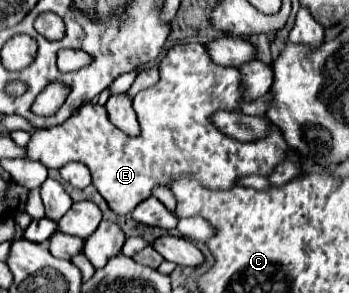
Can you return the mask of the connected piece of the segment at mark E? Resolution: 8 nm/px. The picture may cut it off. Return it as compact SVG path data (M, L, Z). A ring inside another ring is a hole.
M175 44L159 64L159 82L133 98L133 110L141 124L139 138L119 134L119 128L109 122L105 106L83 104L65 124L35 130L25 146L27 158L39 160L43 166L55 170L71 160L87 164L93 186L107 200L109 208L121 216L149 198L155 186L163 186L181 174L193 174L211 190L227 190L241 176L269 176L285 160L287 152L287 142L277 126L271 126L271 134L265 140L243 144L227 138L209 122L209 116L217 110L241 110L245 114L265 116L269 108L269 94L251 104L241 104L239 100L241 84L237 68L213 64L203 44Z

